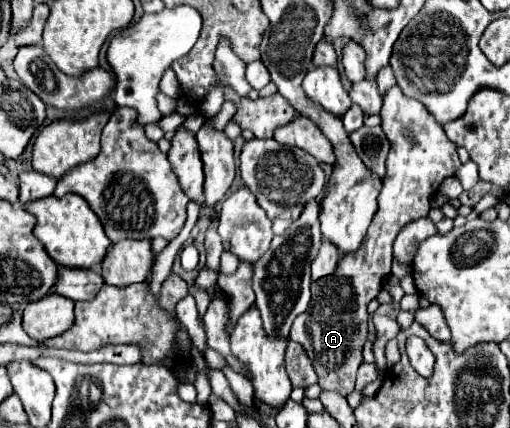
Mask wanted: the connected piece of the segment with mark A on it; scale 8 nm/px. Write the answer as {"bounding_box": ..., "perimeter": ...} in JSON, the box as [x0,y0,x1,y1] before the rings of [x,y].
{"bounding_box":[291,85,461,397],"perimeter":[[[395,85],[387,91],[383,97],[383,109],[381,109],[381,127],[391,143],[391,151],[387,155],[387,175],[383,179],[383,189],[379,195],[379,211],[375,213],[369,231],[359,247],[359,251],[351,255],[341,255],[339,265],[333,275],[327,275],[323,279],[317,279],[311,283],[311,303],[305,313],[301,313],[293,327],[291,327],[291,341],[297,341],[303,345],[307,357],[313,361],[315,373],[319,377],[319,387],[323,391],[335,391],[343,397],[347,397],[355,387],[355,373],[359,365],[363,363],[361,351],[367,341],[367,305],[371,299],[379,295],[383,289],[385,275],[391,273],[391,247],[399,231],[405,227],[405,223],[413,223],[415,219],[427,217],[431,209],[431,197],[437,193],[441,181],[449,175],[455,175],[455,171],[461,167],[461,161],[457,157],[457,145],[451,143],[439,123],[429,115],[429,111],[415,99],[409,99],[401,93],[401,89]]]}

